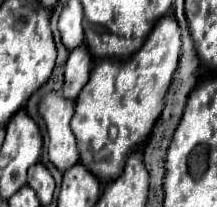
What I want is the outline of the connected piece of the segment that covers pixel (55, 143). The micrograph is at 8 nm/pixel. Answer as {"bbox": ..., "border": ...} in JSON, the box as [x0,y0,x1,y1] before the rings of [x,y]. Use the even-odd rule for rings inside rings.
{"bbox":[39,92,77,172],"border":[[[51,92],[41,100],[39,112],[49,130],[49,160],[57,170],[65,172],[77,164],[77,142],[69,126],[73,118],[73,100]]]}

